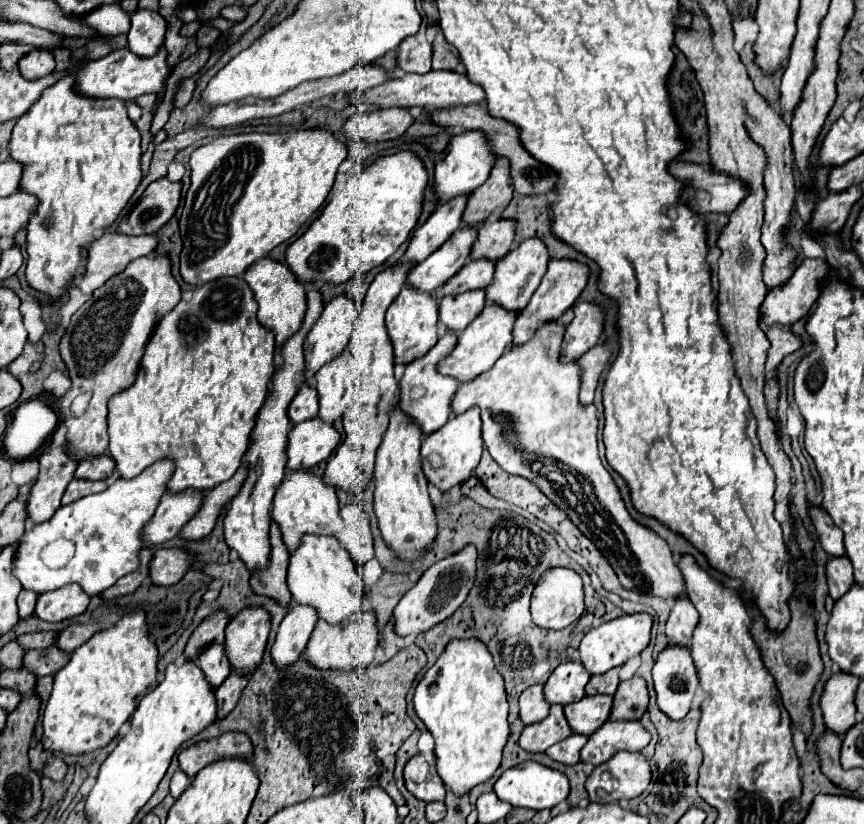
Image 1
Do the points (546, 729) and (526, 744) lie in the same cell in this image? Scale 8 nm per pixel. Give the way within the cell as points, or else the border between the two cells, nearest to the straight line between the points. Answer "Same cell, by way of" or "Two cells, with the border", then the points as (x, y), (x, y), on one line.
Same cell, by way of (538, 739)

